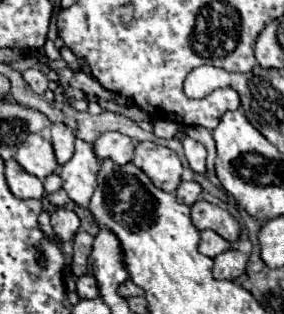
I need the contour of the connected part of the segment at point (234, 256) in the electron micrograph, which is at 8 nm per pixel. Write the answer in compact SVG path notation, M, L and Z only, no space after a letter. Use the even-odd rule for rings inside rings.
M229 249L217 257L213 257L213 277L215 279L235 279L245 273L247 255L235 249Z

